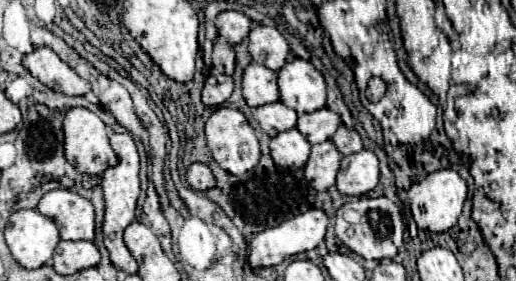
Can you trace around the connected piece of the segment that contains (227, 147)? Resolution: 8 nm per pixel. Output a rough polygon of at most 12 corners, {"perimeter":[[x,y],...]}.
{"perimeter":[[217,108],[205,124],[215,162],[245,174],[261,158],[247,118]]}

